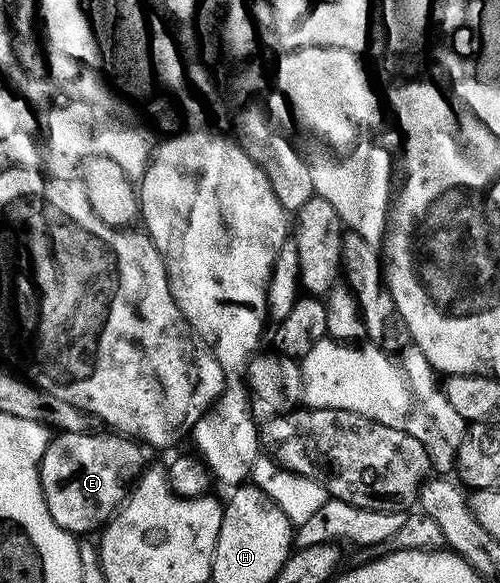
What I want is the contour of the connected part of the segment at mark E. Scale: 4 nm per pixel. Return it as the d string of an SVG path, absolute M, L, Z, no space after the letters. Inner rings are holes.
M100 431L53 435L40 458L38 481L44 509L57 526L73 534L95 533L119 507L145 467L145 449L137 441L123 434Z

